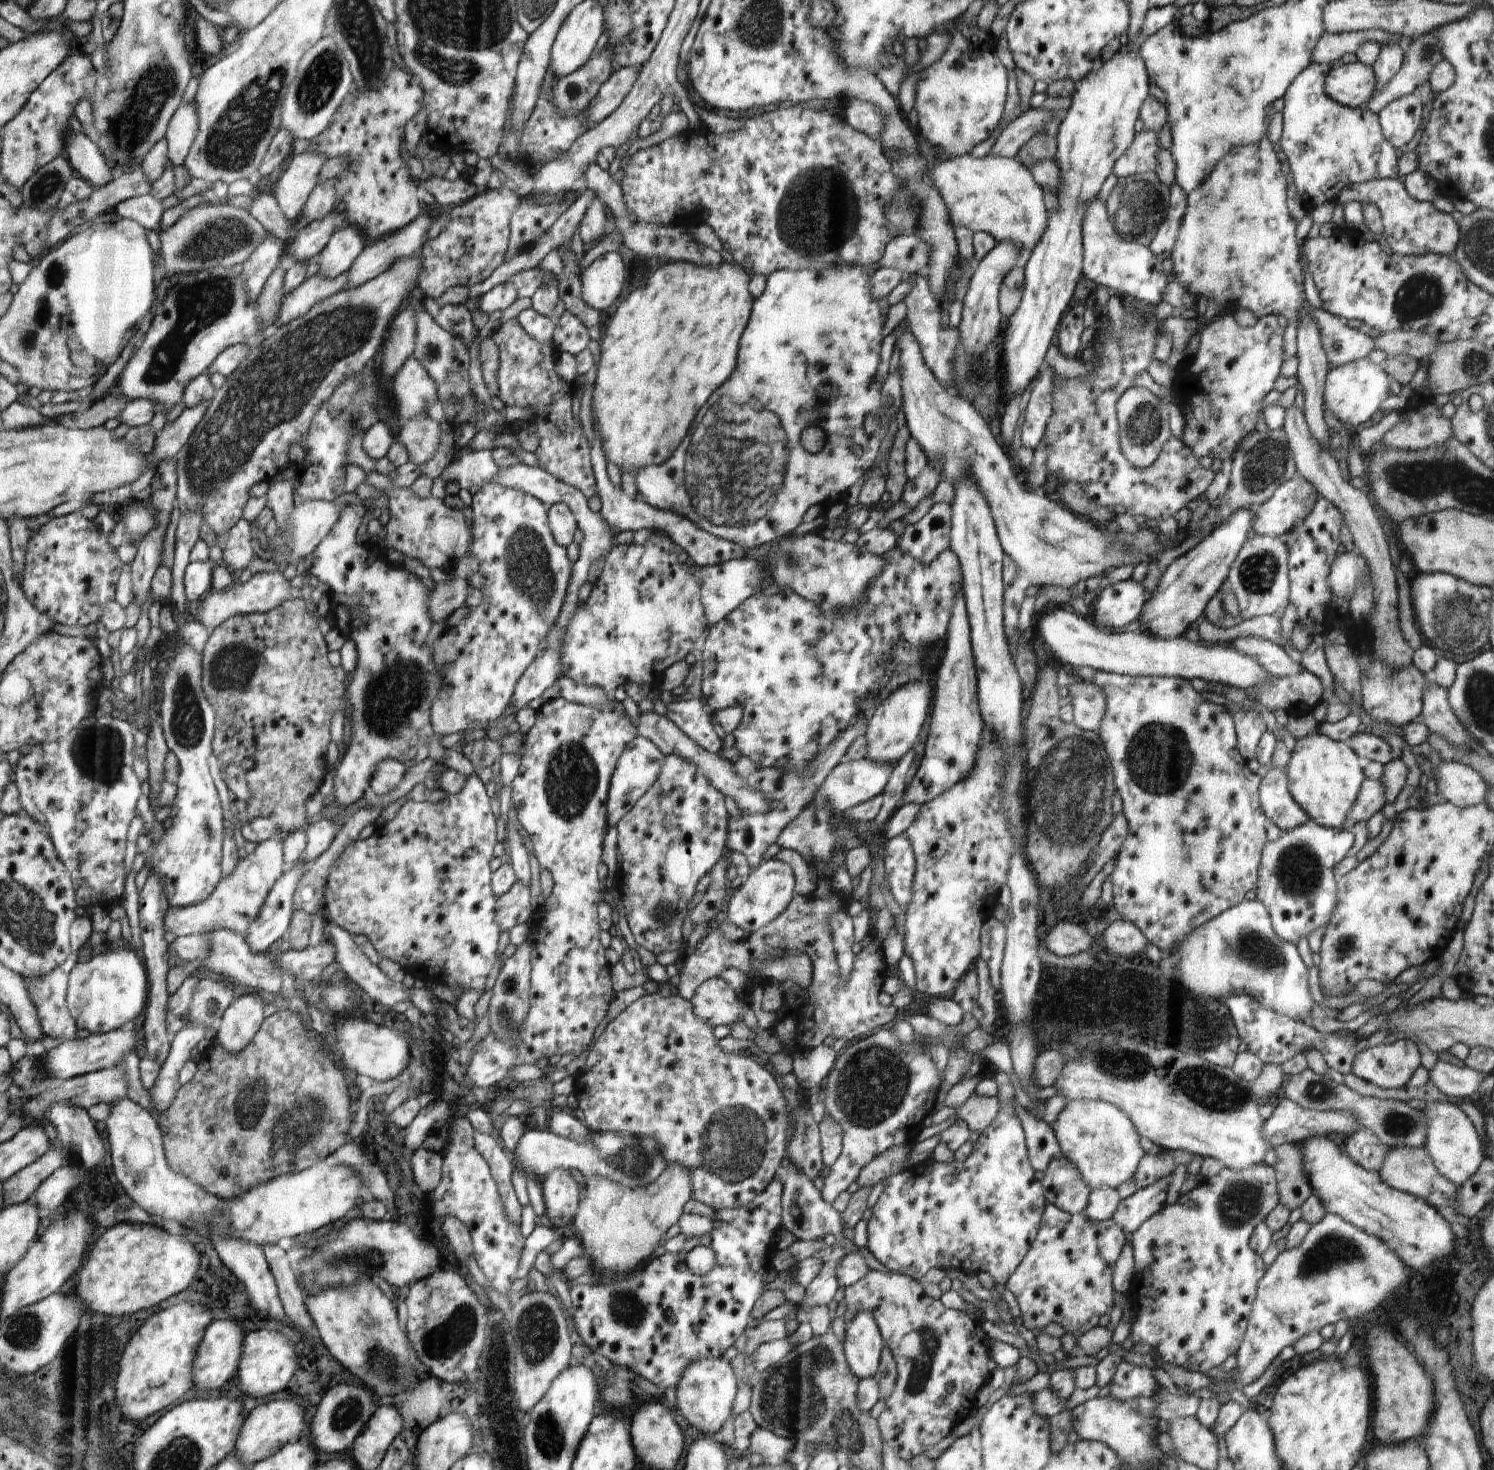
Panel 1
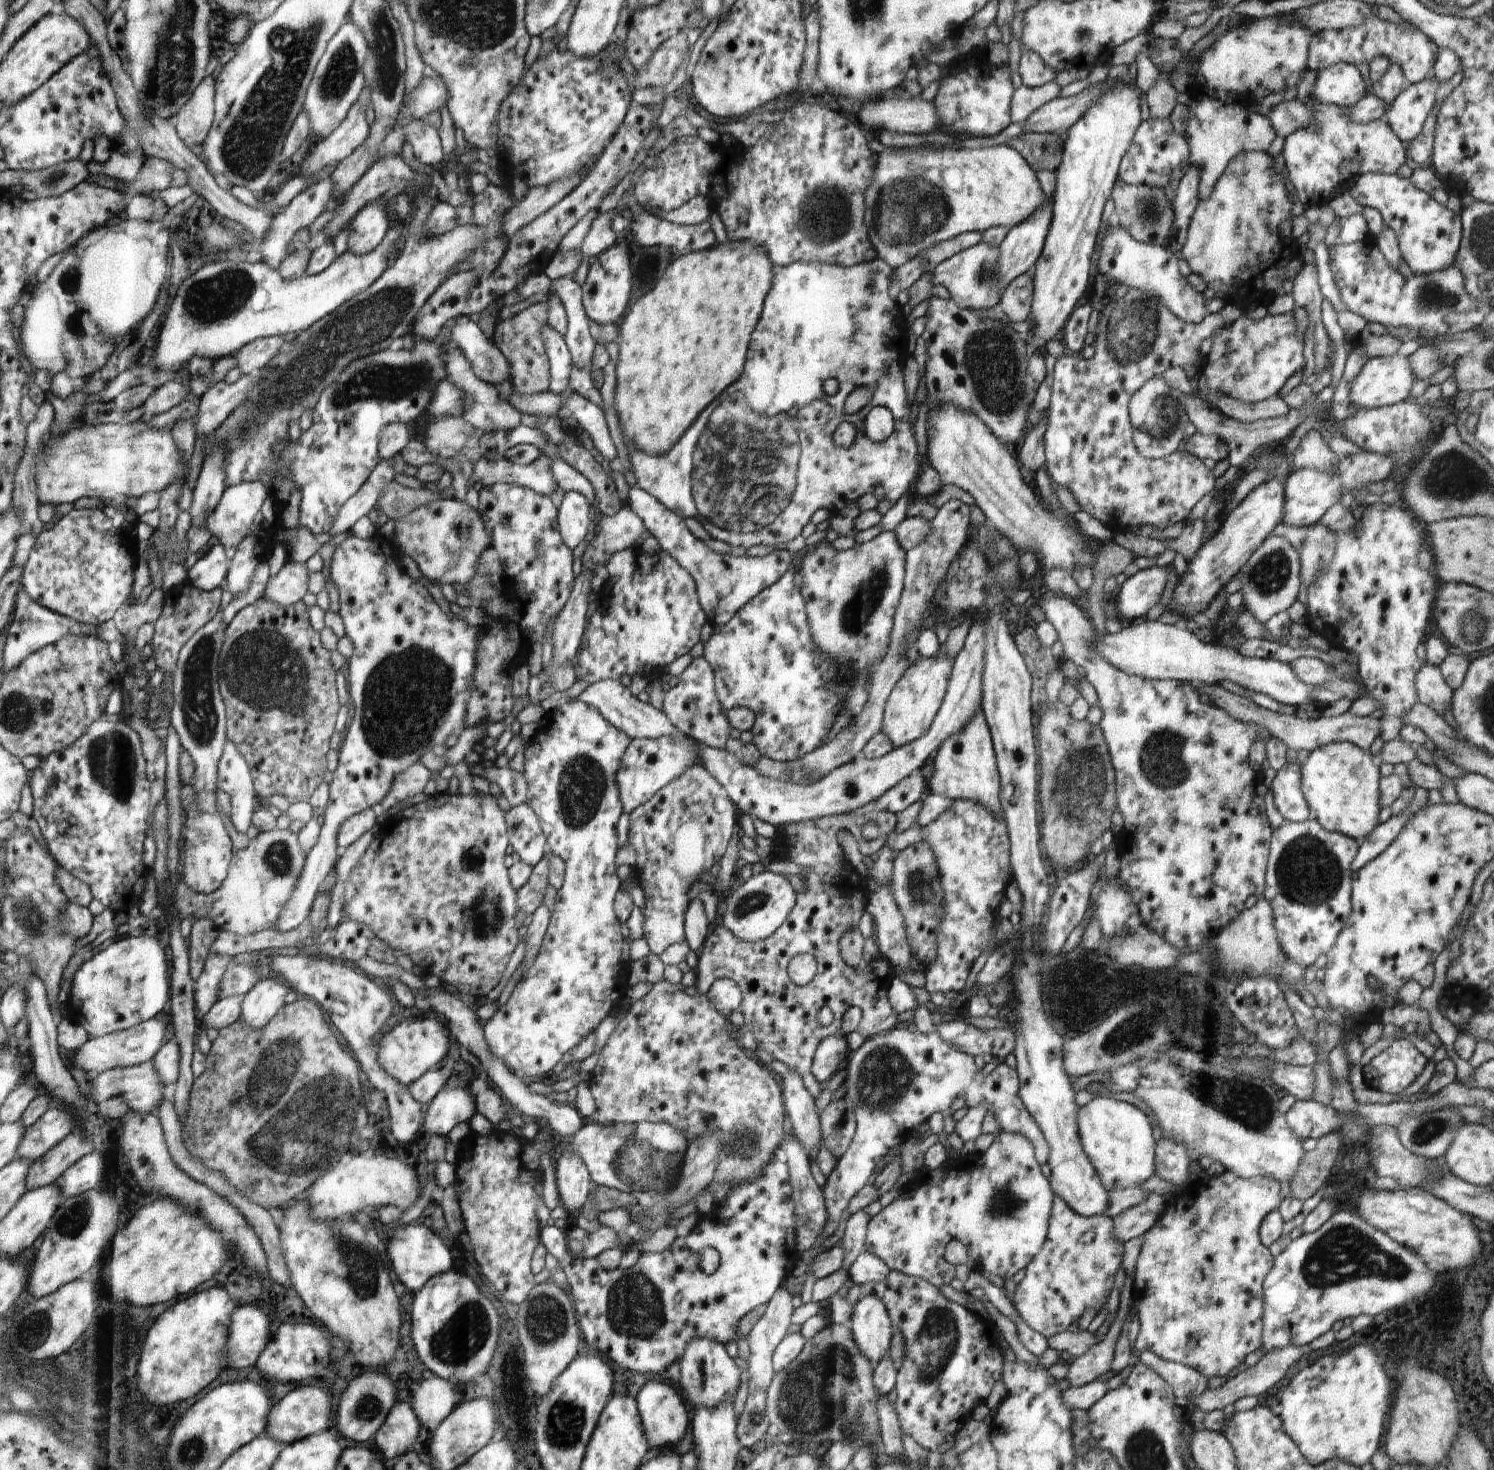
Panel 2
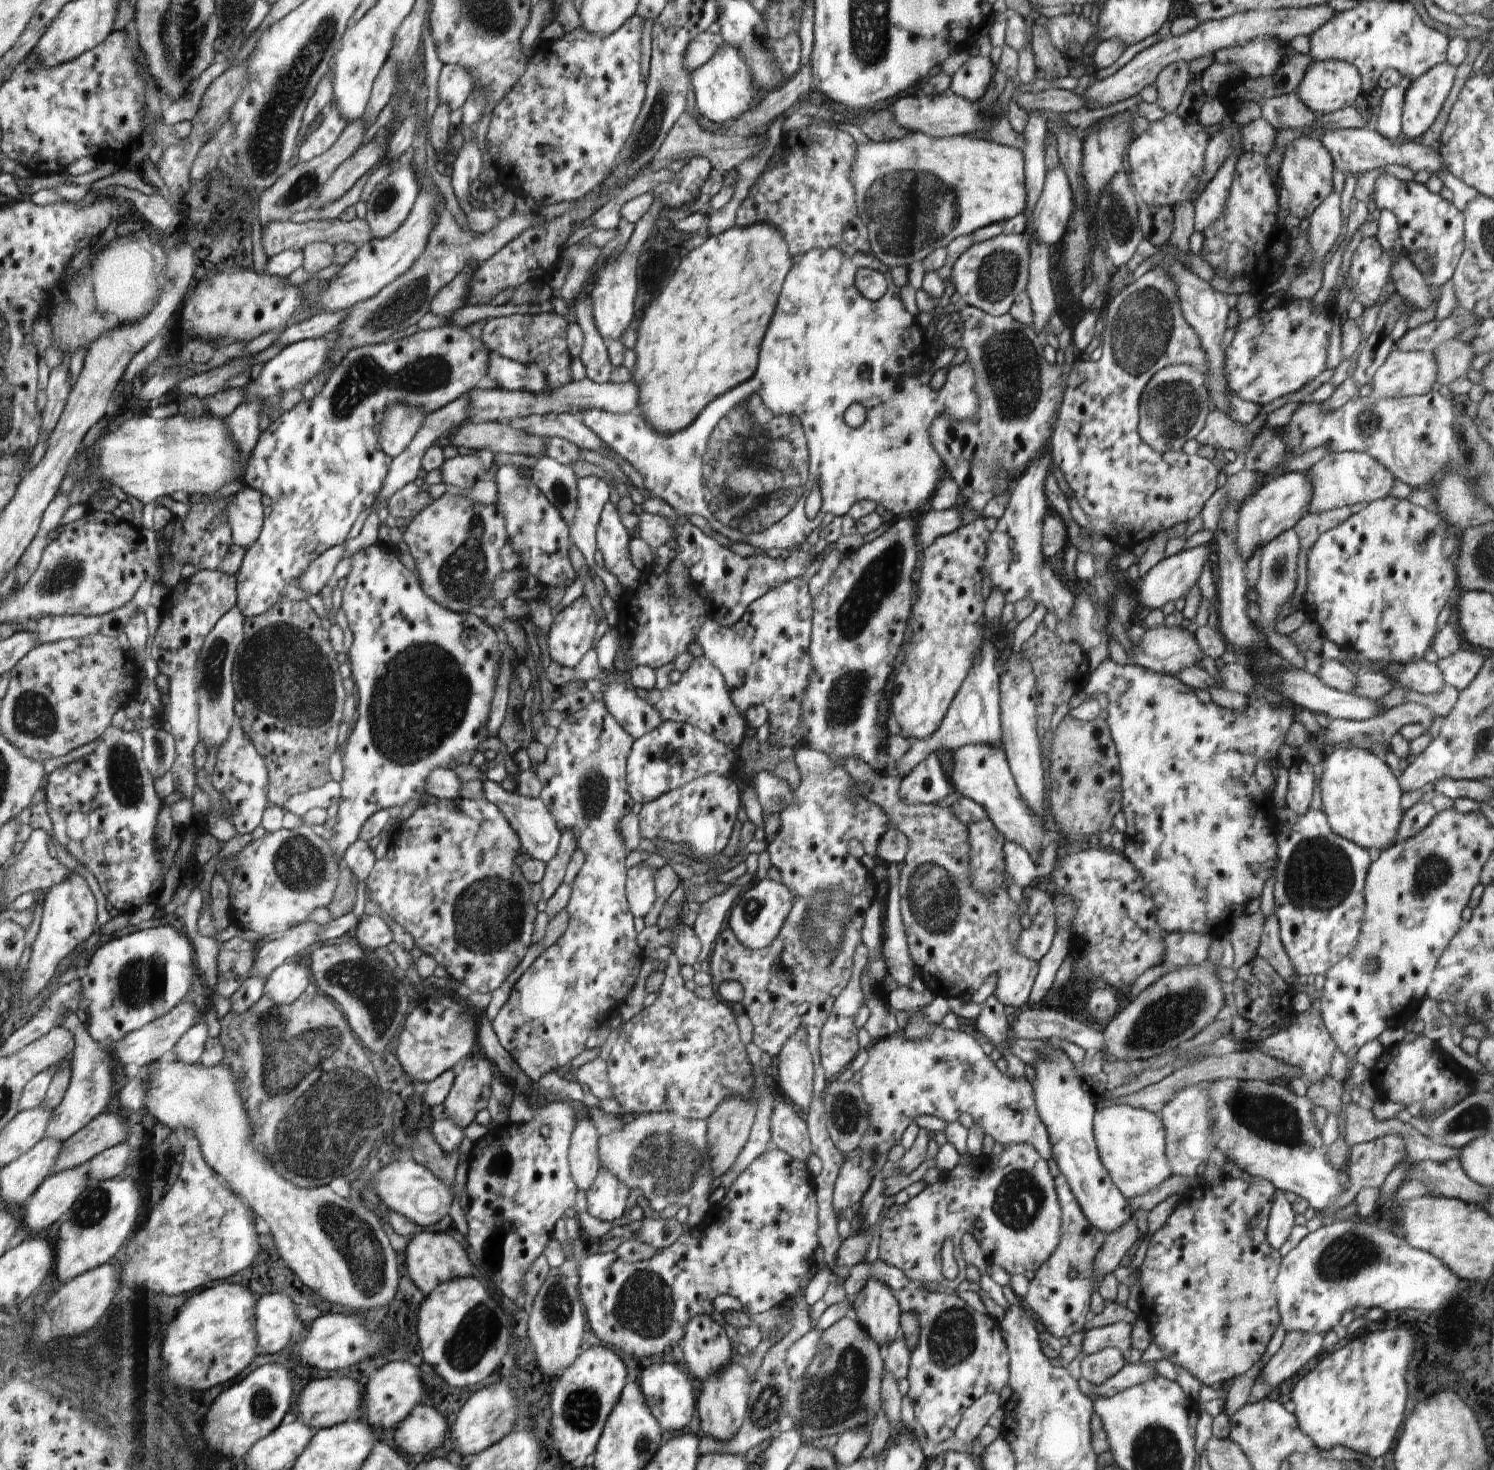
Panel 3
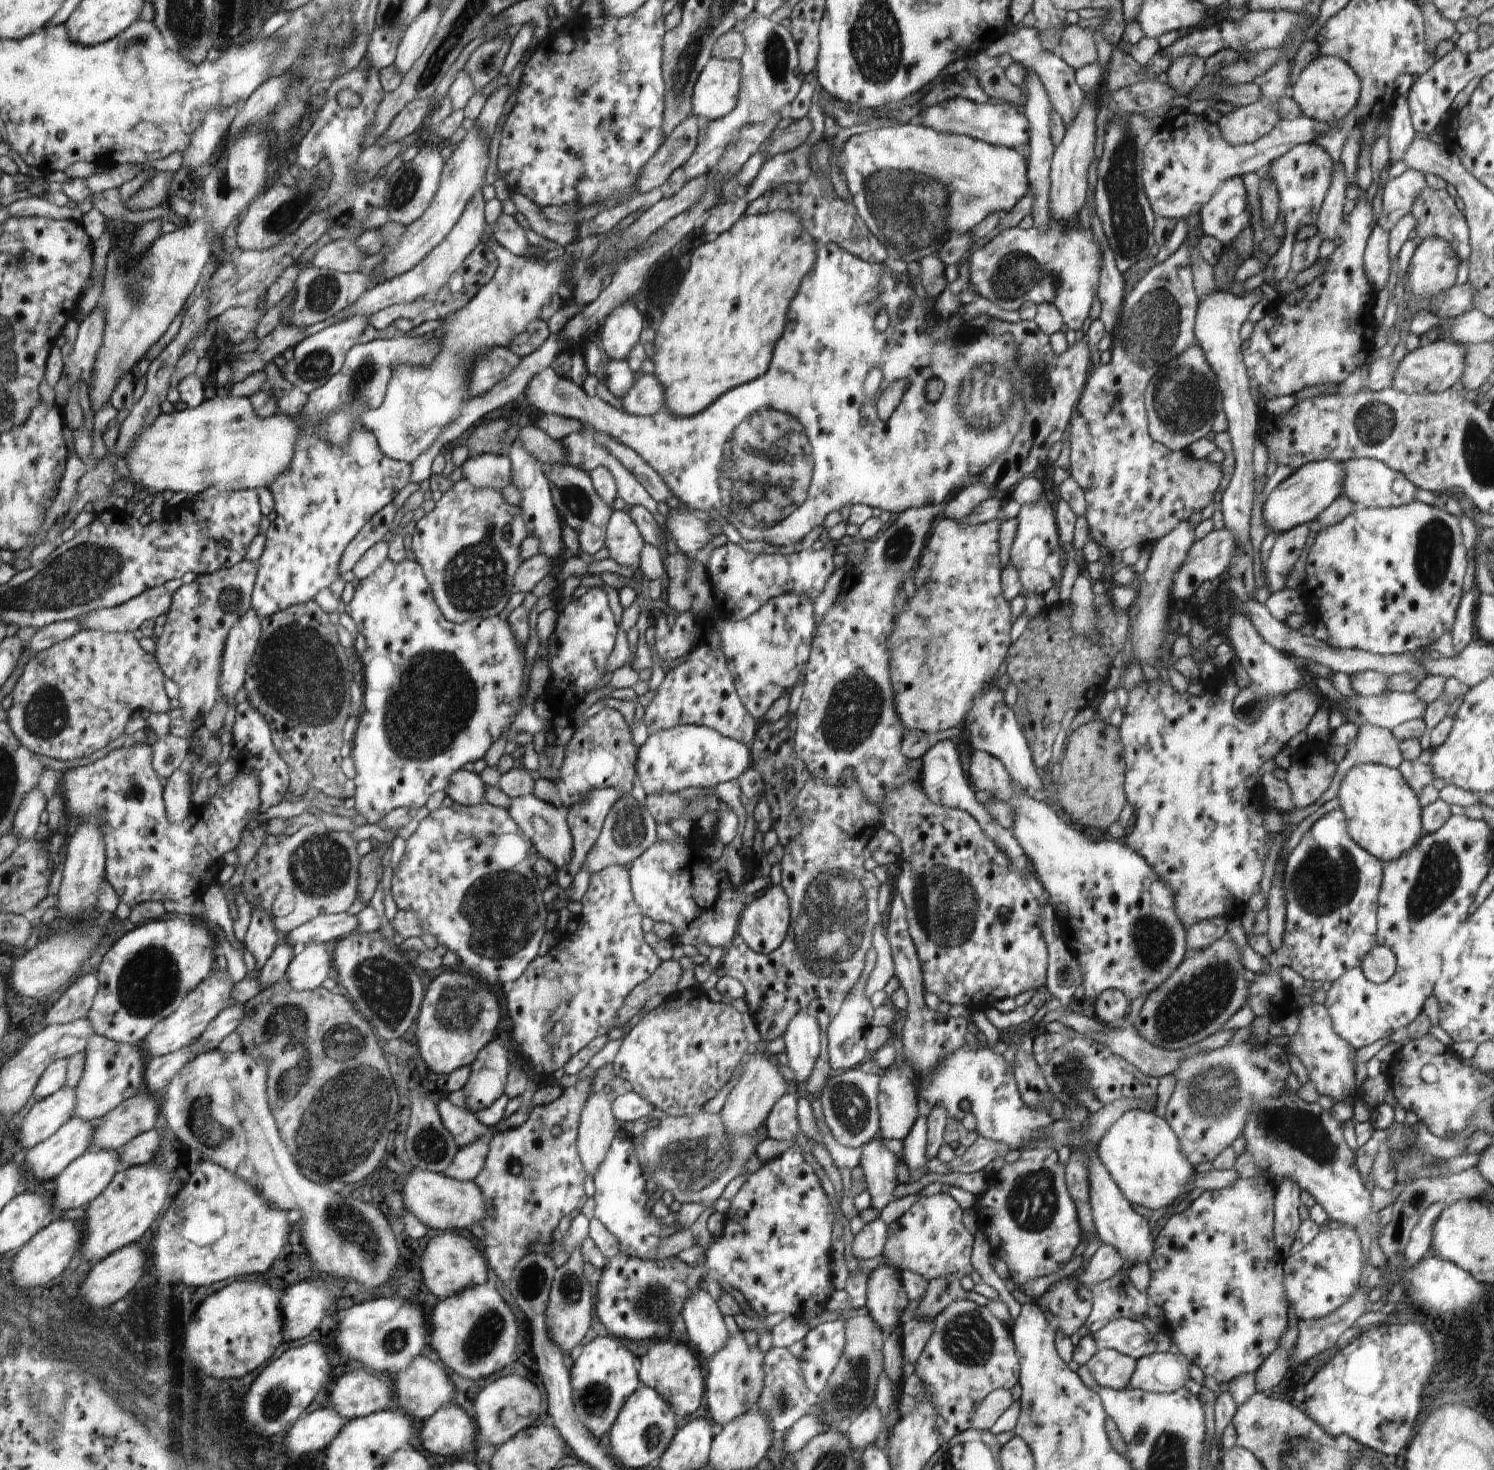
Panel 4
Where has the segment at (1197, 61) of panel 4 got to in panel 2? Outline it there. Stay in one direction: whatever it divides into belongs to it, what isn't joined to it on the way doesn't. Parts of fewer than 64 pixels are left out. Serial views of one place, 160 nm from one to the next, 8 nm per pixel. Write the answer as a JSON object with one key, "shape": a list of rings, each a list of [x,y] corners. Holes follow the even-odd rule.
{"shape":[[[1160,73],[1158,80],[1146,93],[1146,102],[1152,119],[1168,119],[1174,110],[1176,102],[1176,90],[1170,83],[1172,73]]]}

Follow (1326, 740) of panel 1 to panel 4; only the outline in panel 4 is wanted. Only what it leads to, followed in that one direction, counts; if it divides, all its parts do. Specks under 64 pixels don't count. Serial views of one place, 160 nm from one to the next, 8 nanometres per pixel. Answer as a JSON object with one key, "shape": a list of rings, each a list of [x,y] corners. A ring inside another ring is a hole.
{"shape":[[[1364,763],[1355,764],[1344,771],[1344,778],[1339,784],[1334,796],[1339,800],[1340,810],[1347,820],[1347,833],[1351,839],[1363,848],[1368,854],[1380,859],[1383,863],[1397,859],[1403,852],[1412,848],[1422,834],[1421,812],[1422,807],[1418,803],[1417,794],[1404,780],[1402,773],[1395,768],[1386,765]]]}

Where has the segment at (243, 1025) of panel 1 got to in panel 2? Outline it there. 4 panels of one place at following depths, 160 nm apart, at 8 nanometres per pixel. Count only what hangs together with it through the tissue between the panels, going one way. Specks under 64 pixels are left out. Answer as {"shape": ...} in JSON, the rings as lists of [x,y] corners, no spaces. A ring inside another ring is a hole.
{"shape":[[[275,977],[259,980],[243,996],[239,1020],[255,1031],[264,1028],[277,1010],[285,1005],[284,997],[290,989]]]}

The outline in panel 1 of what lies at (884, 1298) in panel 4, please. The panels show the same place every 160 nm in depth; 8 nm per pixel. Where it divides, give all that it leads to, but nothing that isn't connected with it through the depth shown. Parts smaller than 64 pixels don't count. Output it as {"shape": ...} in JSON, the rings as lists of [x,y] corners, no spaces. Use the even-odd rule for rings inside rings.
{"shape":[[[859,1312],[848,1324],[842,1340],[843,1351],[858,1379],[873,1377],[879,1367],[883,1340],[872,1313]]]}

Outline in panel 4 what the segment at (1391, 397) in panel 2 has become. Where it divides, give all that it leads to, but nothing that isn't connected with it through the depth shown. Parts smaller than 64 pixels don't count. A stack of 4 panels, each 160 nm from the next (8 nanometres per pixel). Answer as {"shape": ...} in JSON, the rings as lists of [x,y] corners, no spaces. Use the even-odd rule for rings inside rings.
{"shape":[[[1445,339],[1423,341],[1418,348],[1409,351],[1394,368],[1392,388],[1408,394],[1439,393],[1450,389],[1462,374],[1465,346]]]}

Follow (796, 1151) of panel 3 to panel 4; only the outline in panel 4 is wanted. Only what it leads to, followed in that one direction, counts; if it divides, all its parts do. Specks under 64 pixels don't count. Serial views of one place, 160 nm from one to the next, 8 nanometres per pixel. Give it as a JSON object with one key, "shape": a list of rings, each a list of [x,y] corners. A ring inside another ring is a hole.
{"shape":[[[794,1090],[784,1094],[771,1108],[771,1114],[768,1115],[765,1126],[767,1136],[780,1142],[792,1142],[800,1134]]]}

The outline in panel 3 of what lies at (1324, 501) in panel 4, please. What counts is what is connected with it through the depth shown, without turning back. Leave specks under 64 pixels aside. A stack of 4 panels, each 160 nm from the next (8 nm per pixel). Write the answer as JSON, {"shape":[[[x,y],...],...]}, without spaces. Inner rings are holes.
{"shape":[[[1288,471],[1271,481],[1263,481],[1260,488],[1241,501],[1235,528],[1235,547],[1242,560],[1247,561],[1256,550],[1263,548],[1280,533],[1293,529],[1294,525],[1308,512],[1312,496],[1311,473]]]}

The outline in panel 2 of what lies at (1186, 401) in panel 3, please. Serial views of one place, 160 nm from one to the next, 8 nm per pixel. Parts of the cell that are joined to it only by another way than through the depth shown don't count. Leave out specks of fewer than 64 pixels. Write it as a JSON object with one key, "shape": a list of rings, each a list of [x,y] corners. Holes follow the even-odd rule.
{"shape":[[[1162,376],[1148,379],[1130,399],[1129,421],[1133,428],[1133,443],[1140,456],[1147,459],[1163,459],[1170,456],[1183,439],[1189,422],[1184,408],[1178,403],[1184,394],[1167,385]]]}

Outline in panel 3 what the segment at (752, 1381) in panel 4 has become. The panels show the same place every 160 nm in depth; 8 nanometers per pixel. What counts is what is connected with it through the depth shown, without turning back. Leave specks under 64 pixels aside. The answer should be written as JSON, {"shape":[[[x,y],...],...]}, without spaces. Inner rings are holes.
{"shape":[[[734,1360],[732,1366],[718,1377],[711,1377],[700,1385],[700,1428],[705,1435],[724,1442],[732,1440],[738,1434],[738,1428],[742,1426],[750,1406],[751,1382],[752,1378],[748,1376],[747,1369]]]}

